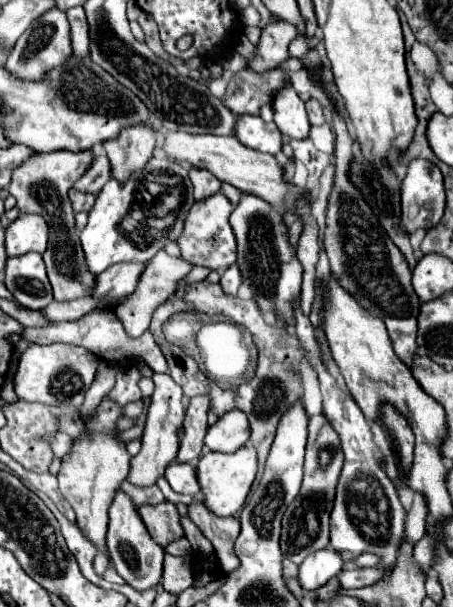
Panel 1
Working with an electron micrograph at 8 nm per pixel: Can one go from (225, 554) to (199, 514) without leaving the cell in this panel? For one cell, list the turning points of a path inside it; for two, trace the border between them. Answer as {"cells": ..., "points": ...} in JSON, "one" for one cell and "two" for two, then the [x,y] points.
{"cells":"one","points":[[210,533]]}

